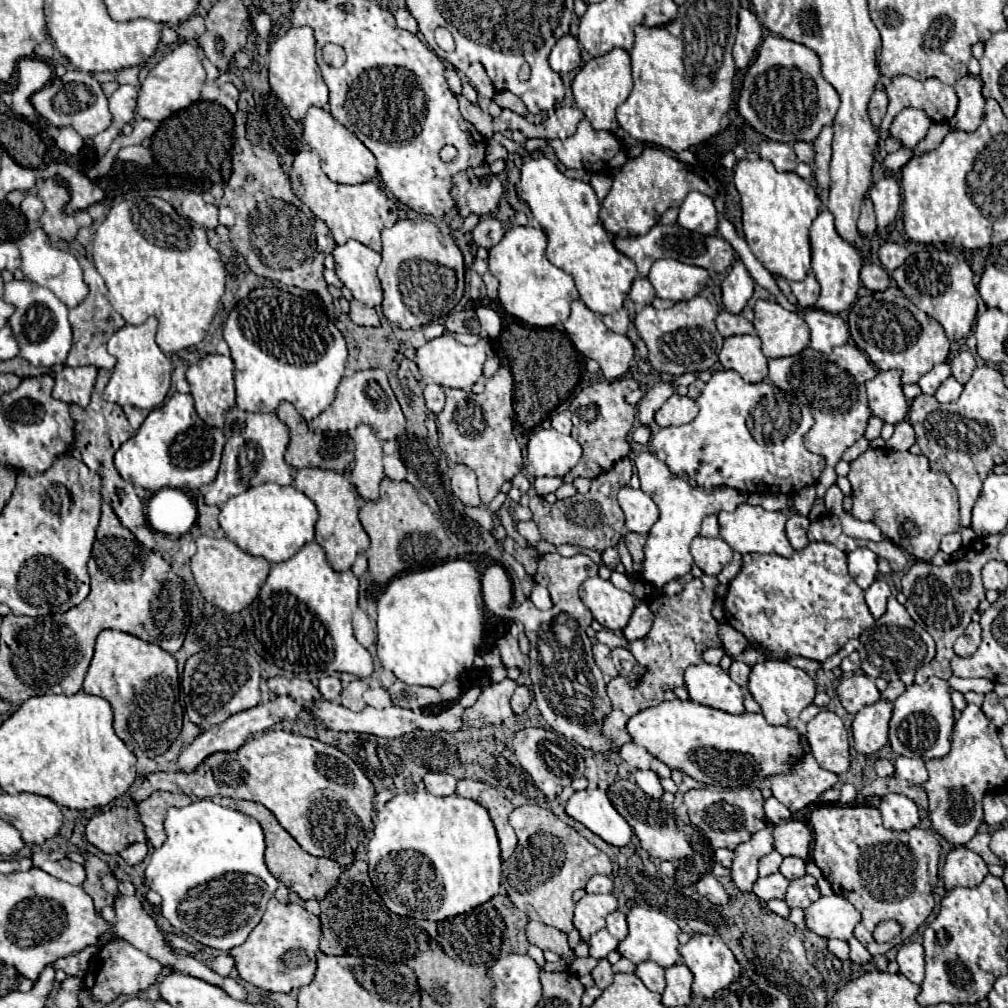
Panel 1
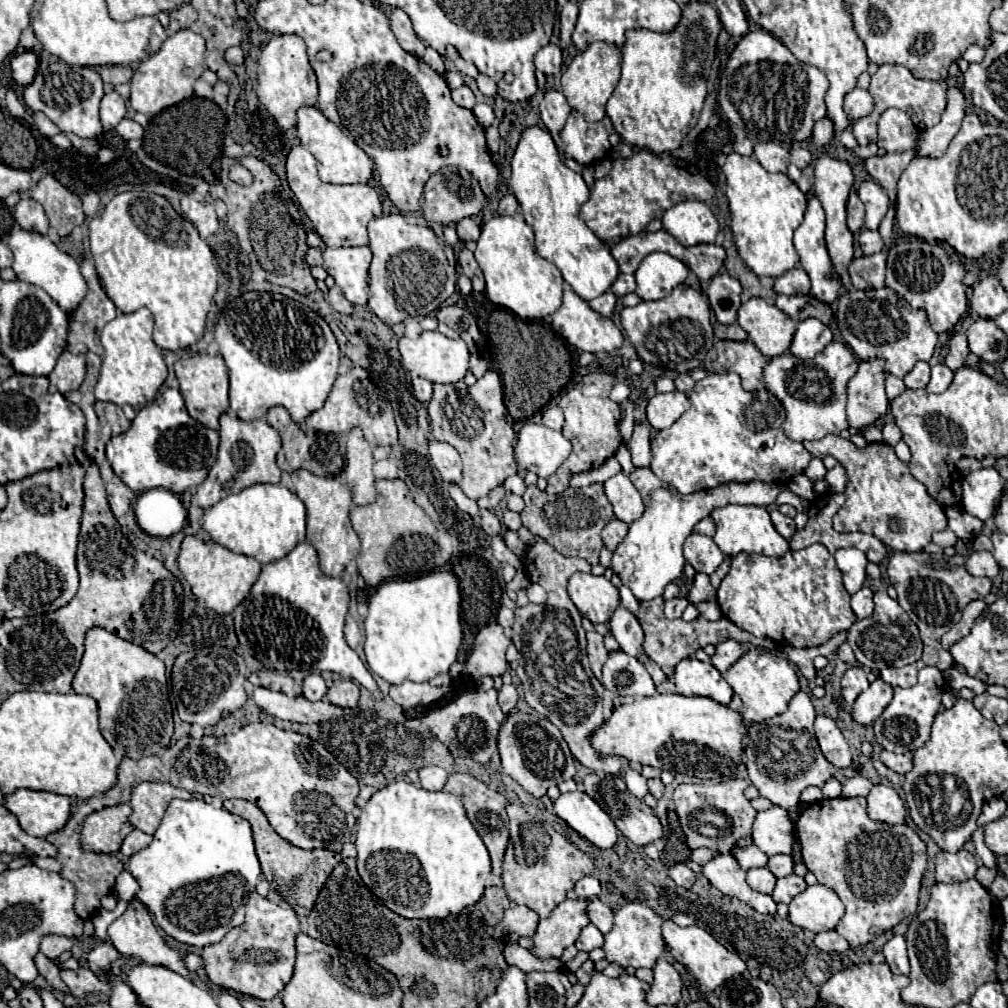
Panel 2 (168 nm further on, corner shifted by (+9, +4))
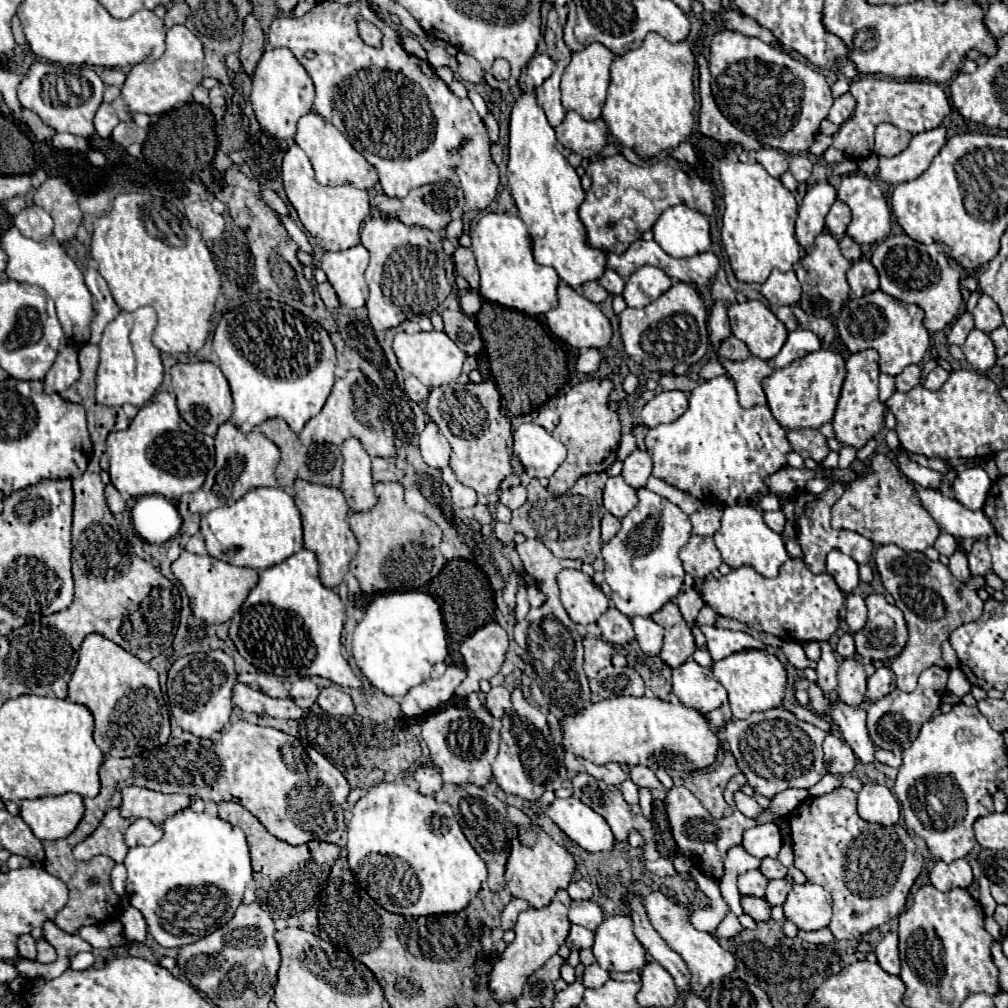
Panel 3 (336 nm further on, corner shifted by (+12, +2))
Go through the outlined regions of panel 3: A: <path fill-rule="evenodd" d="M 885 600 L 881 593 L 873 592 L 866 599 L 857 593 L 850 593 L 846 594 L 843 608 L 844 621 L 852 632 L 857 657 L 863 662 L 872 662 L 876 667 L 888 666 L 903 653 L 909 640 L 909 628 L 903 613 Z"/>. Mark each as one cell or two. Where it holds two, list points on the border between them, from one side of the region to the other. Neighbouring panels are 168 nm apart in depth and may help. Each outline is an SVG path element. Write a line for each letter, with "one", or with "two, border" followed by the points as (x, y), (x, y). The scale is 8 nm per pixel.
A: two, border (865, 599), (867, 609), (866, 620), (863, 626), (852, 633)

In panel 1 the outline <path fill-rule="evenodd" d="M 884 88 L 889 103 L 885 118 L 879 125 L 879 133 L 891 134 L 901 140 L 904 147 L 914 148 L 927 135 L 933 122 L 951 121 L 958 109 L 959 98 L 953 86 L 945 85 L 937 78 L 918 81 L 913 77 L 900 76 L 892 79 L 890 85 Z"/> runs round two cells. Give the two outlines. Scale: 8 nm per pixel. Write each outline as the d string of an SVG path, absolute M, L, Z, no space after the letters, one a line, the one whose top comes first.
M900 76L892 79L890 85L884 88L888 95L889 103L885 118L883 118L878 128L881 134L887 134L895 117L897 117L898 113L903 112L903 109L921 109L927 113L927 116L933 122L937 123L951 121L958 109L959 98L953 86L945 85L945 83L942 83L937 78L927 78L924 81L918 81L918 79L913 79L913 77Z
M903 109L895 117L887 134L901 140L902 146L914 148L927 135L932 123L933 120L921 109Z

